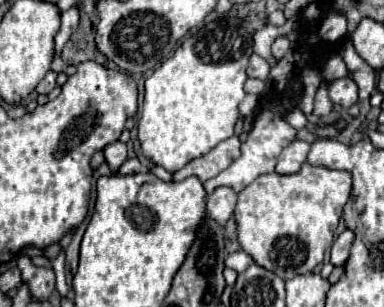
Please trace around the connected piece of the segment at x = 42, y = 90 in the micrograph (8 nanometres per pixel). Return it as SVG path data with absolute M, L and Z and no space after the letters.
M47 72L47 74L45 74L45 78L37 84L35 92L37 92L37 94L49 94L49 92L55 88L55 78L57 78L57 74L55 74L55 72Z

